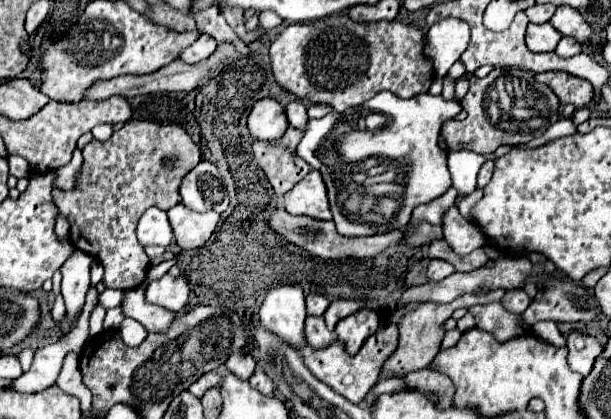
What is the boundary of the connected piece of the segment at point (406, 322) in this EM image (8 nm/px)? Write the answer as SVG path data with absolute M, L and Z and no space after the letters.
M498 289L482 296L462 295L460 299L454 299L452 303L446 303L446 305L422 303L422 305L418 305L414 311L408 311L408 313L400 319L400 323L398 323L398 327L400 327L400 345L398 345L398 349L392 353L392 357L388 359L388 363L384 363L384 367L382 367L378 379L380 379L380 381L392 379L392 377L398 377L398 379L402 377L402 379L404 379L408 373L414 373L414 371L420 371L420 369L424 369L424 367L430 367L432 359L434 359L434 357L438 355L438 351L440 351L440 341L442 341L442 337L444 337L442 323L444 323L446 319L450 319L450 315L452 315L456 309L460 309L460 307L466 307L466 309L468 309L470 305L500 302L504 294L505 290Z

